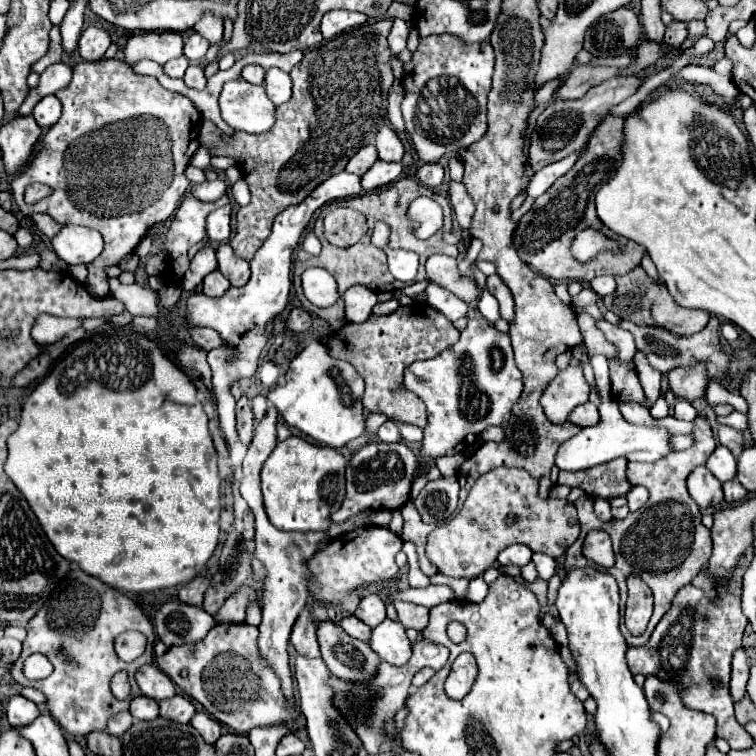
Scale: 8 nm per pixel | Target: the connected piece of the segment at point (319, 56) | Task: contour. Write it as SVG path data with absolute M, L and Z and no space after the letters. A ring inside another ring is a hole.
M382 19L376 23L362 25L350 33L342 33L330 41L326 41L322 47L316 47L314 51L306 51L304 59L292 69L290 77L294 81L292 87L292 99L276 107L276 125L260 135L250 135L250 133L234 133L234 143L224 145L220 139L220 131L212 121L204 121L200 129L200 141L204 145L216 145L214 155L226 155L226 157L236 157L238 167L244 173L244 179L250 185L252 201L246 207L238 209L238 225L236 225L236 235L230 239L230 245L234 249L234 255L238 257L254 257L254 253L262 247L266 237L272 231L272 221L274 217L284 211L288 205L300 203L302 199L308 197L322 181L328 177L344 171L346 163L350 157L362 149L364 145L374 143L374 137L384 125L386 119L386 99L394 81L392 69L388 61L392 59L386 35L390 33L392 21Z

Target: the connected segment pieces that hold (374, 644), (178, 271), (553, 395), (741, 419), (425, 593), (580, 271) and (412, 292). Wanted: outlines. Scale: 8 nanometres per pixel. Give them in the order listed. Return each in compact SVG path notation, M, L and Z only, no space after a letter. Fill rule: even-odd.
M384 619L372 629L370 647L380 655L382 661L390 665L404 665L412 655L412 643L406 637L406 629L402 623L392 619Z
M192 195L184 197L164 235L164 249L168 253L170 269L174 271L168 275L172 281L178 281L188 269L188 249L206 237L206 217L226 203L230 203L228 195L220 197L214 203L198 201Z
M570 365L560 371L544 389L540 405L552 423L564 423L576 405L582 405L590 397L590 383L586 381L580 365Z
M732 411L732 413L726 415L726 417L718 417L718 423L720 423L720 425L728 425L728 427L732 427L732 429L736 429L736 431L748 429L748 417L742 415L742 413L738 413L738 411Z
M428 585L424 589L406 589L406 591L398 591L390 597L390 601L386 603L394 603L396 599L402 601L412 601L412 603L420 603L426 607L434 607L442 601L450 601L454 599L454 591L448 585Z
M608 115L590 135L590 141L576 165L566 175L562 175L542 197L534 201L534 207L520 219L514 231L514 247L520 259L548 279L588 283L598 275L624 275L630 269L634 269L644 255L642 245L606 229L598 219L594 207L596 193L604 183L608 183L614 177L616 167L620 165L622 123L624 117ZM586 227L594 227L596 231L602 231L606 237L616 239L620 243L620 249L614 251L614 255L610 255L610 251L604 251L602 255L598 255L598 259L594 259L594 263L574 263L574 255L570 255L570 243L574 241L574 235L578 235L578 231L584 231Z
M423 280L421 282L413 283L410 286L407 286L403 289L395 291L392 295L393 295L393 298L398 298L402 294L410 296L410 297L414 297L414 296L424 292L427 285L428 285L428 280Z

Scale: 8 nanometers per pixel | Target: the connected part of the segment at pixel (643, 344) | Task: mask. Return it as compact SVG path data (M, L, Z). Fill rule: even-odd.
M606 311L604 319L610 321L612 325L618 325L618 327L630 331L634 335L634 341L636 341L636 351L642 351L646 355L648 363L654 369L658 369L660 373L666 373L674 367L692 367L694 363L706 363L706 375L710 375L710 381L718 381L718 383L728 381L730 357L720 347L720 333L718 333L720 323L718 323L716 317L710 319L708 327L704 327L700 333L694 333L690 337L678 337L678 335L674 335L668 329L662 329L662 327L640 327L640 325L634 325L632 321L620 319L612 311Z

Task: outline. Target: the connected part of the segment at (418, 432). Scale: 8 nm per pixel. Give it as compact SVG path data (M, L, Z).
M392 421L398 429L402 438L406 442L421 442L423 439L423 430L415 425L408 425L407 423L402 423L401 421Z

